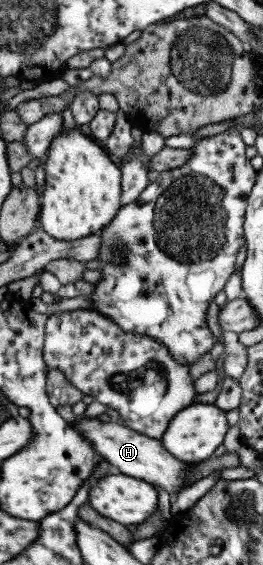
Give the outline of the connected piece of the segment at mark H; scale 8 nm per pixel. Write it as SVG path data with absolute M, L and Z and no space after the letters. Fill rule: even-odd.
M84 415L78 417L78 422L72 422L72 427L84 435L96 453L113 467L116 472L130 477L144 480L154 487L165 489L173 497L182 490L184 478L188 474L188 468L194 463L184 463L176 459L172 453L164 449L161 440L149 438L147 435L134 431L120 422L102 422L97 418L90 418Z

